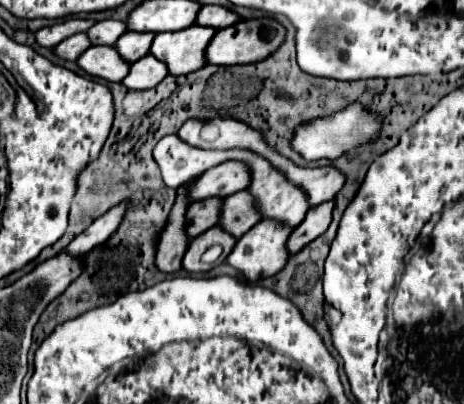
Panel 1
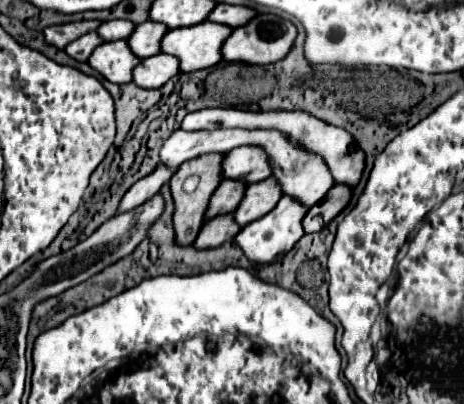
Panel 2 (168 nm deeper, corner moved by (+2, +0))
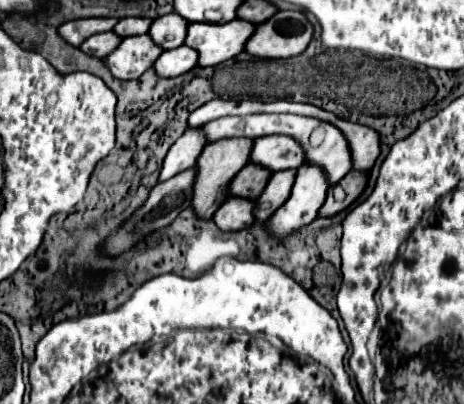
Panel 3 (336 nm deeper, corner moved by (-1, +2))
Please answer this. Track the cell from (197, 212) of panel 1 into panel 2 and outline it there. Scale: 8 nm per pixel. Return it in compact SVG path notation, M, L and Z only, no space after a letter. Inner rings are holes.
M229 178L223 180L213 194L205 216L213 218L213 216L219 216L219 214L235 212L237 206L241 204L243 196L245 196L245 190L247 190L247 184L241 182L241 180L229 180Z

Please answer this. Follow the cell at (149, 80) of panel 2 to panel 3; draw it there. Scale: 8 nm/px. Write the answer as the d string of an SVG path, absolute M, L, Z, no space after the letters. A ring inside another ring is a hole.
M180 46L174 50L162 52L152 68L162 78L174 78L174 76L180 76L180 74L192 70L196 66L196 60L198 60L196 50L192 50L188 46Z

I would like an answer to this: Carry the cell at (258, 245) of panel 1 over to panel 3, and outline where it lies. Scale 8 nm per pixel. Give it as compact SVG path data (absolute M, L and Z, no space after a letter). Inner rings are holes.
M300 166L290 198L276 210L276 214L272 214L270 220L264 222L264 228L276 234L276 238L294 234L316 218L318 208L326 200L326 192L328 180L324 178L324 172L318 166Z

